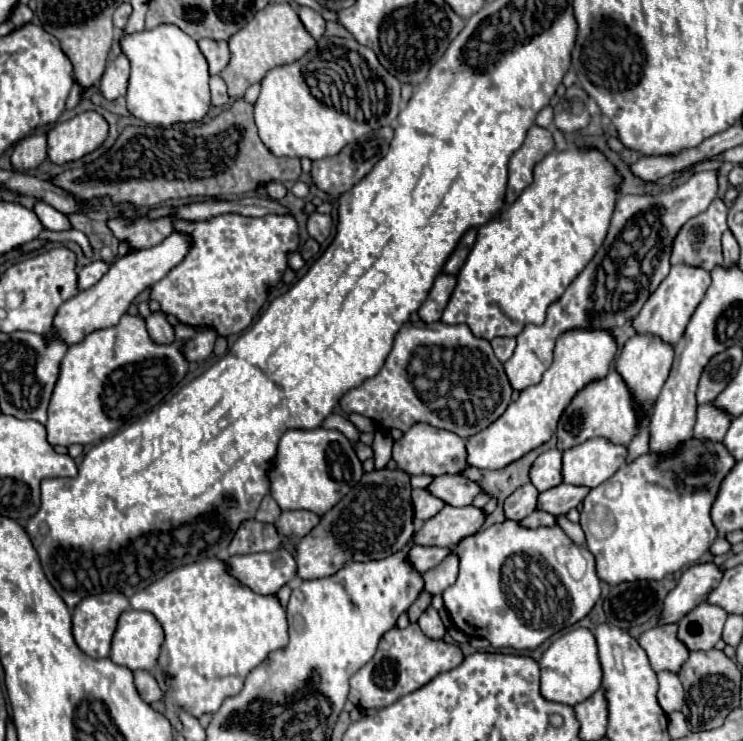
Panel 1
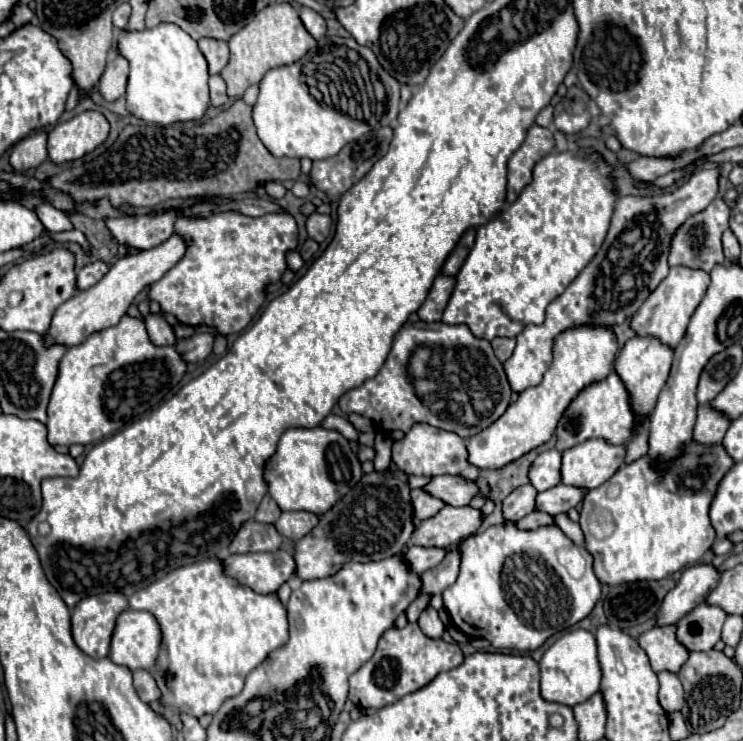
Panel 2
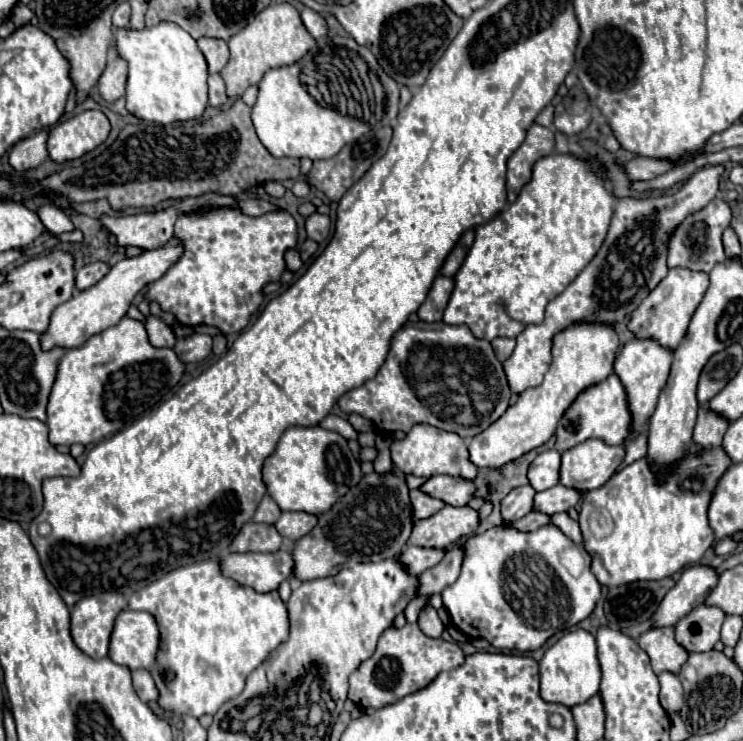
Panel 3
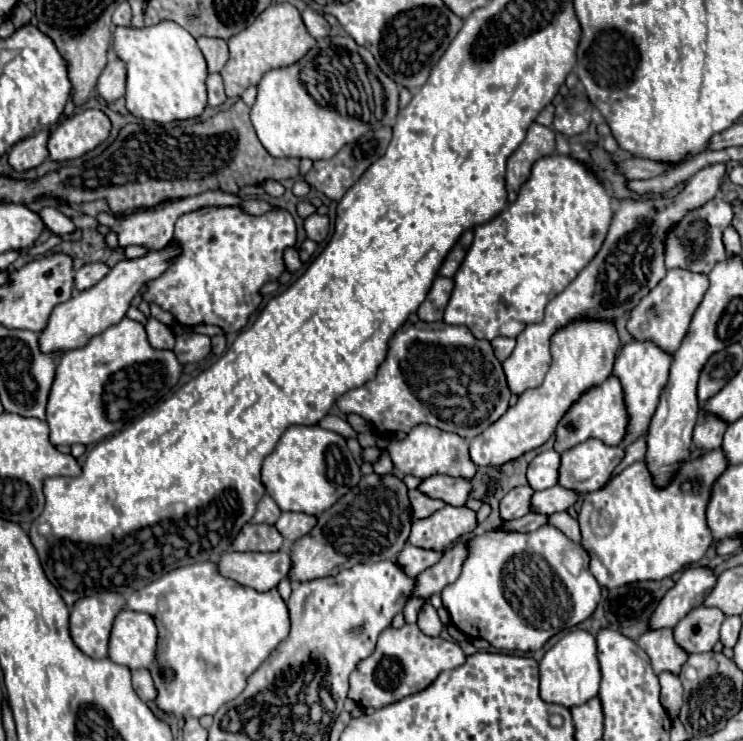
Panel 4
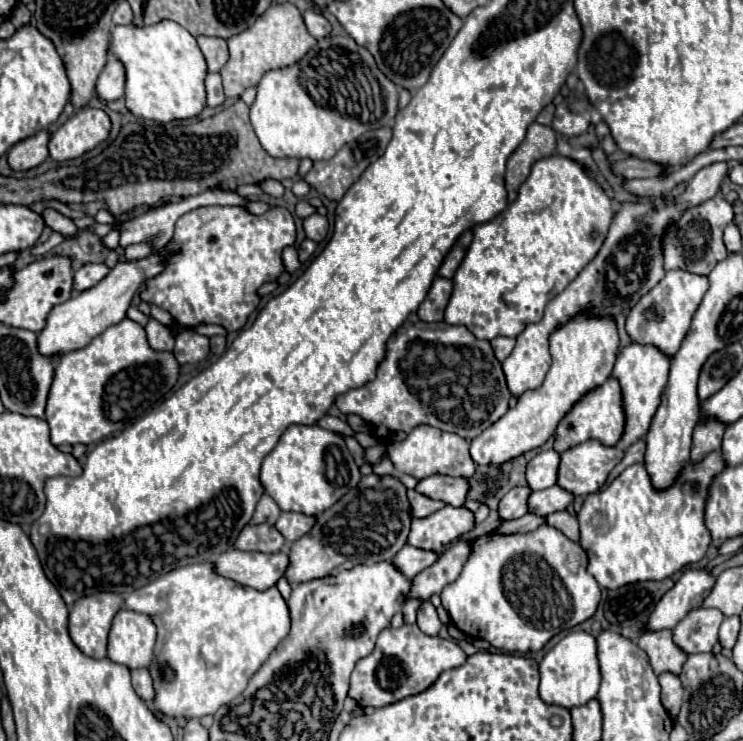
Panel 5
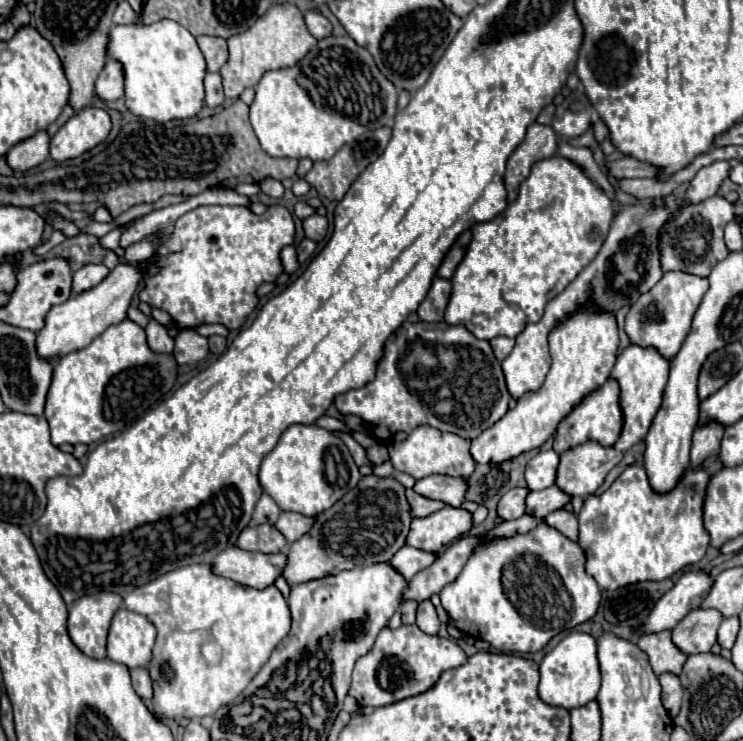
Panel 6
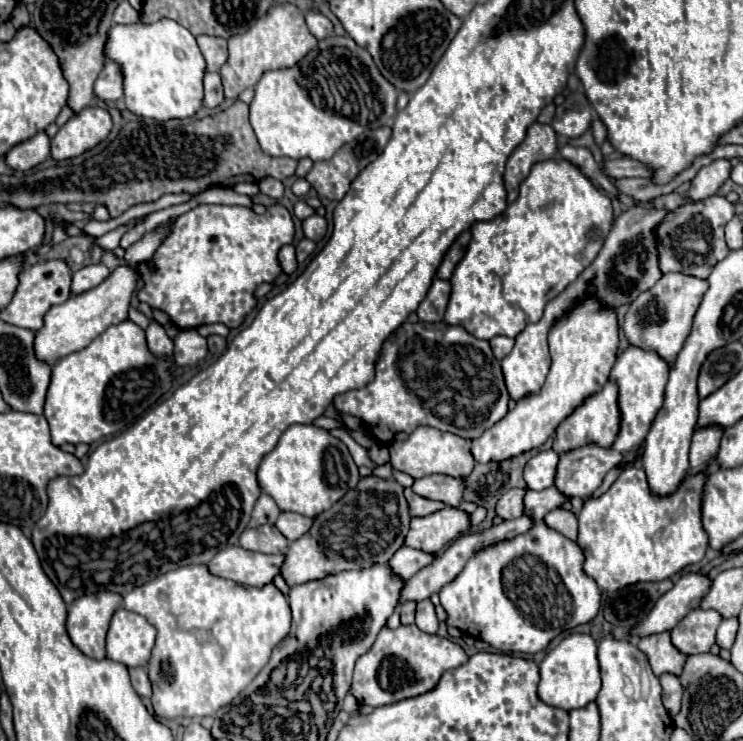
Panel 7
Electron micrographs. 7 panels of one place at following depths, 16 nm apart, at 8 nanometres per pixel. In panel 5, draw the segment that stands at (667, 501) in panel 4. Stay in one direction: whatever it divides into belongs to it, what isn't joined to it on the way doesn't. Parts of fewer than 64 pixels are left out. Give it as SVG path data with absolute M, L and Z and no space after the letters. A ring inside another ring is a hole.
M712 452L704 464L688 464L670 490L658 492L652 488L644 464L632 464L604 492L588 494L578 514L580 546L588 554L586 570L596 578L600 588L616 590L634 582L664 580L684 566L700 562L710 546L710 536L704 528L704 500L708 496L708 484L712 482L712 476L716 476L720 470L724 470L724 460L720 452Z

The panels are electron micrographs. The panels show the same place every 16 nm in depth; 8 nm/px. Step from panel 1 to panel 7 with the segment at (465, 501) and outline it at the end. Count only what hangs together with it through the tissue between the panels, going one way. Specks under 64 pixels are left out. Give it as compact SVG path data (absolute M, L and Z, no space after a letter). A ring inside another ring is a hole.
M432 474L432 476L424 476L414 480L412 490L428 500L440 500L448 506L458 506L460 504L460 492L464 490L464 486L460 484L460 478L452 478L452 476L444 476L444 474Z

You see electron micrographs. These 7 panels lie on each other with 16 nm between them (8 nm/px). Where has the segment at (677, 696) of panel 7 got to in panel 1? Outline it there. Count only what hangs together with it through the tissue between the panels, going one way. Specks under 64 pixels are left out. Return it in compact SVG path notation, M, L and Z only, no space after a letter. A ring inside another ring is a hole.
M660 672L658 674L660 690L658 690L658 702L664 708L666 714L672 714L684 706L684 688L680 684L678 674L674 672Z

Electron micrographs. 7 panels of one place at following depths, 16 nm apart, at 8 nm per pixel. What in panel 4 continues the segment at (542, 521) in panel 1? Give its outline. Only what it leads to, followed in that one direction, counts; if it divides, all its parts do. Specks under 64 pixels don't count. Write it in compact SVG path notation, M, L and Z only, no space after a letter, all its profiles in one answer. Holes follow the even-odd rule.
M528 512L528 516L522 516L520 520L502 522L500 530L504 530L504 532L532 532L532 530L540 528L542 524L546 524L546 522L548 522L546 516L540 516L540 514Z

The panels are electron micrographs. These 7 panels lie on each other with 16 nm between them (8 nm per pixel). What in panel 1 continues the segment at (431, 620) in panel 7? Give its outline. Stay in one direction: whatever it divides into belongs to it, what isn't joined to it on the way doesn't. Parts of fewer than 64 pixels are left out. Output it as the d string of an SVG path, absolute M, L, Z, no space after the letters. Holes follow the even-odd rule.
M432 606L422 612L422 616L418 618L418 624L420 624L420 630L422 630L428 638L434 638L434 640L440 640L440 638L444 636L444 632L446 632L446 628L444 628L438 612L436 612Z

